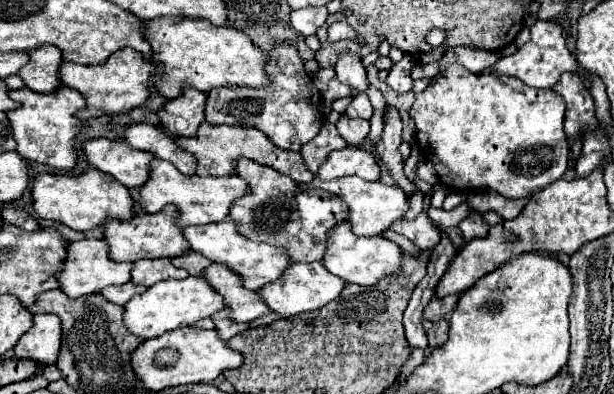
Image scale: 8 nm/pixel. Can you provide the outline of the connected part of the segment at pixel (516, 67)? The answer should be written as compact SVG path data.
M537 20L531 28L531 40L527 44L523 44L513 56L501 58L493 70L501 72L501 74L517 76L519 80L523 80L527 86L533 86L533 88L551 88L563 72L579 72L579 66L577 66L577 60L565 48L563 28L551 20L549 22Z

